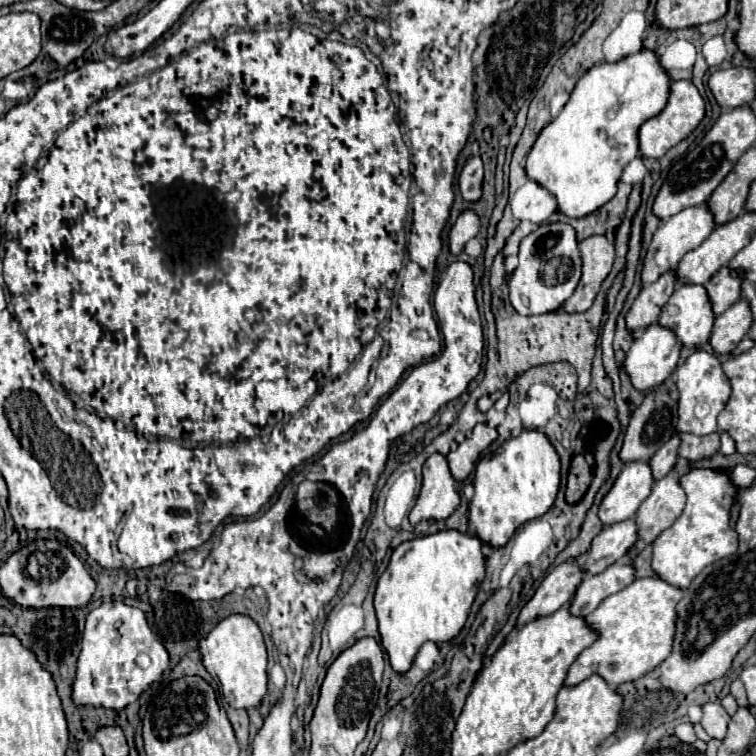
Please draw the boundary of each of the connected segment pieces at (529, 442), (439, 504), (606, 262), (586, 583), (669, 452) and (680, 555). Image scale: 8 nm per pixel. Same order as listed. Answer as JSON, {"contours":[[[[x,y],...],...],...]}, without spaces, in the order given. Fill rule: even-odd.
{"contours":[[[[521,431],[517,437],[507,439],[495,453],[495,457],[487,459],[483,457],[477,463],[475,469],[475,495],[473,501],[469,505],[469,519],[471,519],[471,531],[477,533],[477,537],[485,543],[489,543],[491,547],[501,547],[509,541],[509,537],[513,535],[513,531],[523,525],[529,519],[541,517],[543,513],[549,511],[549,507],[553,505],[557,491],[559,491],[559,465],[561,459],[555,451],[555,447],[551,445],[549,437],[543,431]]],[[[431,455],[423,465],[423,483],[417,495],[415,507],[409,513],[409,523],[429,519],[447,519],[459,507],[459,493],[455,491],[455,479],[449,473],[443,455]]],[[[593,235],[579,243],[581,251],[581,281],[575,289],[575,293],[563,303],[563,311],[569,313],[581,313],[587,311],[593,305],[593,299],[603,283],[603,279],[609,275],[615,259],[615,247],[607,237],[603,235]]],[[[613,563],[599,575],[585,575],[571,599],[569,613],[575,617],[587,617],[605,597],[621,591],[623,587],[633,583],[633,579],[635,571],[625,563]]],[[[673,435],[649,461],[649,467],[653,471],[653,479],[659,481],[663,479],[675,465],[675,457],[677,457],[677,447],[679,447],[679,439],[677,435]]],[[[689,469],[679,479],[679,483],[681,483],[681,487],[683,487],[683,491],[687,495],[687,505],[685,505],[681,517],[653,541],[651,567],[669,585],[679,587],[679,589],[687,589],[689,583],[707,565],[711,565],[711,563],[715,563],[715,561],[719,561],[723,557],[729,557],[729,555],[733,555],[737,551],[737,533],[729,525],[729,509],[737,499],[737,487],[733,485],[733,481],[731,481],[727,471],[717,471],[717,469]]]]}

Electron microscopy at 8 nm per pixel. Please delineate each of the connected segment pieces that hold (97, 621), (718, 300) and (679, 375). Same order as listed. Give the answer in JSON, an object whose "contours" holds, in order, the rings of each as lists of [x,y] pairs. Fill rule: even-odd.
{"contours":[[[[101,603],[87,615],[81,655],[73,683],[73,701],[83,707],[123,709],[169,667],[169,653],[151,633],[145,613],[125,603]]],[[[721,267],[717,271],[717,275],[713,275],[709,279],[705,283],[705,289],[707,289],[709,303],[711,303],[715,315],[721,315],[725,309],[729,309],[741,297],[741,283],[737,277],[729,275],[727,267]]],[[[697,349],[693,355],[687,357],[683,365],[677,367],[675,371],[675,381],[677,381],[677,391],[679,391],[679,421],[677,421],[677,431],[687,431],[693,435],[709,435],[719,431],[717,427],[717,415],[725,407],[729,395],[731,395],[731,385],[721,369],[719,359],[713,353]]]]}

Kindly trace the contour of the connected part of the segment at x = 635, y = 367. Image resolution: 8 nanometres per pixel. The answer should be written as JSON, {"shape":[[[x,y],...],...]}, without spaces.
{"shape":[[[659,323],[649,325],[643,331],[643,335],[633,341],[633,345],[627,351],[627,357],[623,361],[625,371],[627,371],[629,379],[631,379],[631,385],[637,391],[649,391],[649,389],[661,385],[675,371],[677,359],[679,359],[679,351],[681,351],[681,343],[675,339],[671,329],[665,329]]]}

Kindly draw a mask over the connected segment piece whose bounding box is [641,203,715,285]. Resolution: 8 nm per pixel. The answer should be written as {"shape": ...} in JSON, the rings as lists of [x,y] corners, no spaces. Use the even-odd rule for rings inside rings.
{"shape":[[[697,205],[697,207],[689,207],[689,209],[683,209],[681,213],[669,217],[667,221],[663,221],[659,225],[659,229],[655,231],[653,239],[651,239],[651,245],[647,249],[647,255],[643,259],[643,269],[641,269],[641,283],[647,285],[647,283],[655,283],[663,273],[667,271],[675,271],[677,269],[677,263],[681,261],[681,257],[693,249],[697,249],[707,237],[709,233],[715,229],[715,223],[713,223],[713,215],[707,211],[707,205]]]}

